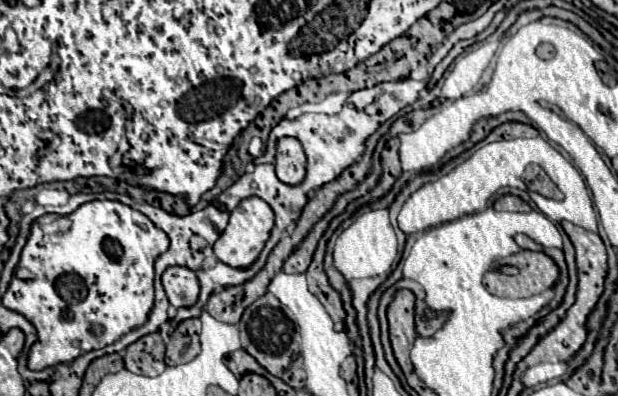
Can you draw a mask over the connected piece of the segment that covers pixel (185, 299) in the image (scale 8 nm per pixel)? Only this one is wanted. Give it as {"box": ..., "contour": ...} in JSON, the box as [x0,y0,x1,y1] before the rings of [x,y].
{"box":[163,267,199,307],"contour":[[[169,267],[163,273],[163,287],[173,307],[191,307],[199,297],[197,275],[187,267]]]}

